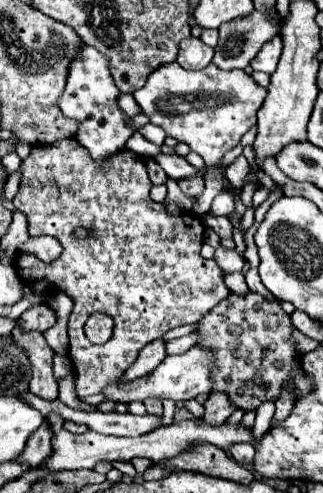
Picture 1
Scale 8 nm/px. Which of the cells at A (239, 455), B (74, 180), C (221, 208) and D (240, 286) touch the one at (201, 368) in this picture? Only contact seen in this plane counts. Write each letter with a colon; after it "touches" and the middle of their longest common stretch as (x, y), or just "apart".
A: apart
B: touches (107, 384)
C: apart
D: apart

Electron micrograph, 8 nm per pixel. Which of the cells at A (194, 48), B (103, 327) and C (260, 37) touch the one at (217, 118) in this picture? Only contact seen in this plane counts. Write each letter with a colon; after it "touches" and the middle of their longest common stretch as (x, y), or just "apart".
A: touches (192, 69)
B: apart
C: touches (225, 69)

